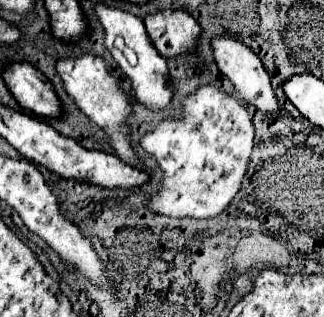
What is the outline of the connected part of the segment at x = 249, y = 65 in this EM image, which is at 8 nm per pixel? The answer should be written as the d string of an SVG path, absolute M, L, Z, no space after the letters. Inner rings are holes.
M213 37L211 39L211 47L213 47L213 55L215 55L215 63L221 69L223 75L227 75L231 79L231 83L235 85L237 93L251 105L255 105L259 111L263 113L279 113L281 107L275 99L275 93L271 89L271 79L261 63L261 59L241 41L237 41L235 37Z

